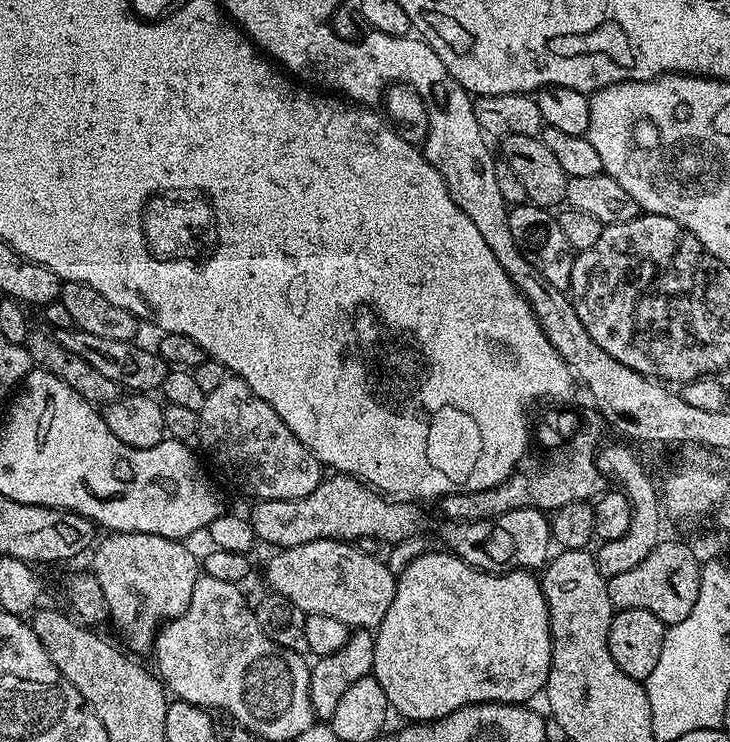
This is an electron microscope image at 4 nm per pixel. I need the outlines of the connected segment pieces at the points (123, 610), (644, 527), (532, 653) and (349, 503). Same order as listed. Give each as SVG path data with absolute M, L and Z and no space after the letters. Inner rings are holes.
M113 532L105 537L104 541L101 539L95 545L96 557L90 564L90 570L98 578L102 594L106 594L111 627L114 626L120 631L121 638L129 644L127 647L133 653L144 652L147 648L149 651L161 627L170 620L178 619L186 606L190 606L190 594L194 594L194 582L198 575L198 556L187 548L187 543L162 538L158 534Z
M627 443L612 444L599 451L596 456L596 464L599 465L601 472L612 476L616 480L628 480L627 491L632 494L632 517L630 518L630 530L617 540L606 540L599 545L598 563L600 573L605 578L614 574L623 574L626 570L631 570L633 566L638 566L638 562L646 559L646 554L654 550L654 546L659 544L662 539L660 533L660 516L662 517L662 496L658 491L658 484L651 480L644 473L644 464L640 461L640 456ZM612 475L612 476L611 476ZM636 492L640 492L640 496Z
M429 550L414 558L396 577L394 602L386 610L386 618L382 618L374 635L374 666L372 675L376 677L378 686L386 694L389 705L405 716L408 722L431 722L448 716L467 704L522 704L527 705L532 699L543 693L544 684L550 674L550 658L552 657L552 635L548 625L548 607L544 590L539 579L536 580L531 571L517 570L514 572L480 572L471 568L462 558L447 550Z
M332 474L321 479L320 485L306 498L289 500L256 500L256 513L250 519L256 529L257 541L273 544L273 549L302 546L315 540L342 540L364 542L367 536L385 540L388 546L402 542L411 536L427 533L428 516L419 503L389 498L374 488L369 488L354 476Z

